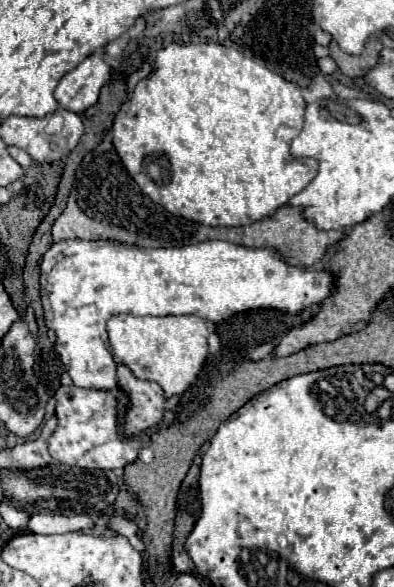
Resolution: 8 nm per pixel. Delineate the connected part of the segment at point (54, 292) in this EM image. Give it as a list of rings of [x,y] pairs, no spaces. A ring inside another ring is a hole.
[[[61,240],[55,242],[41,262],[43,282],[40,287],[45,324],[55,330],[55,350],[61,364],[69,372],[71,380],[79,388],[113,390],[117,386],[115,360],[105,348],[107,330],[105,322],[113,314],[137,314],[137,316],[167,316],[167,314],[195,314],[211,322],[223,322],[231,314],[255,310],[255,308],[277,308],[289,314],[297,314],[307,306],[319,304],[329,296],[329,274],[325,270],[297,270],[285,266],[281,258],[273,258],[269,250],[249,250],[245,246],[233,246],[221,240],[207,240],[201,244],[190,244],[170,248],[139,248],[121,242],[87,242],[87,240]]]

